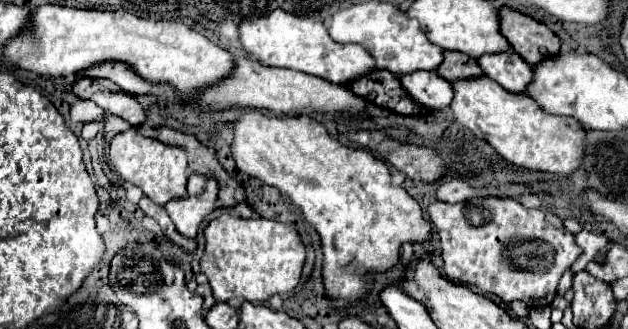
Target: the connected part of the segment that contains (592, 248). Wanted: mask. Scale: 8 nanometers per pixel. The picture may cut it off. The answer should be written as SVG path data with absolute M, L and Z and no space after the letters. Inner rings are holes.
M580 231L576 235L576 243L582 247L582 255L571 266L571 271L574 271L574 273L584 270L589 262L595 262L598 253L599 255L600 253L601 255L606 255L608 253L606 247L610 245L610 239L604 237L604 235L596 235L590 231Z

